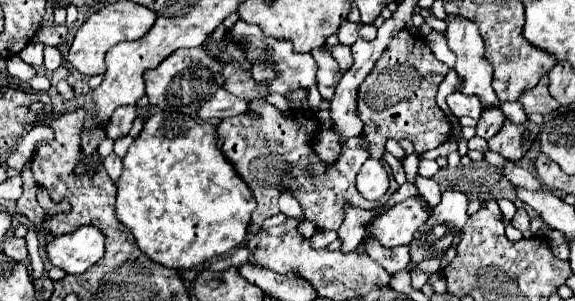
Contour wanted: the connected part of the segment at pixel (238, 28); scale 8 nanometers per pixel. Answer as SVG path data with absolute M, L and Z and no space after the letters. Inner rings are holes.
M237 20L233 28L229 28L227 36L235 44L245 44L245 60L251 64L251 76L253 80L269 82L269 92L279 92L279 94L289 94L299 88L311 88L315 86L315 72L317 72L317 62L313 60L311 54L297 54L293 50L291 40L273 40L267 38L261 28L255 24L245 24L243 20Z

